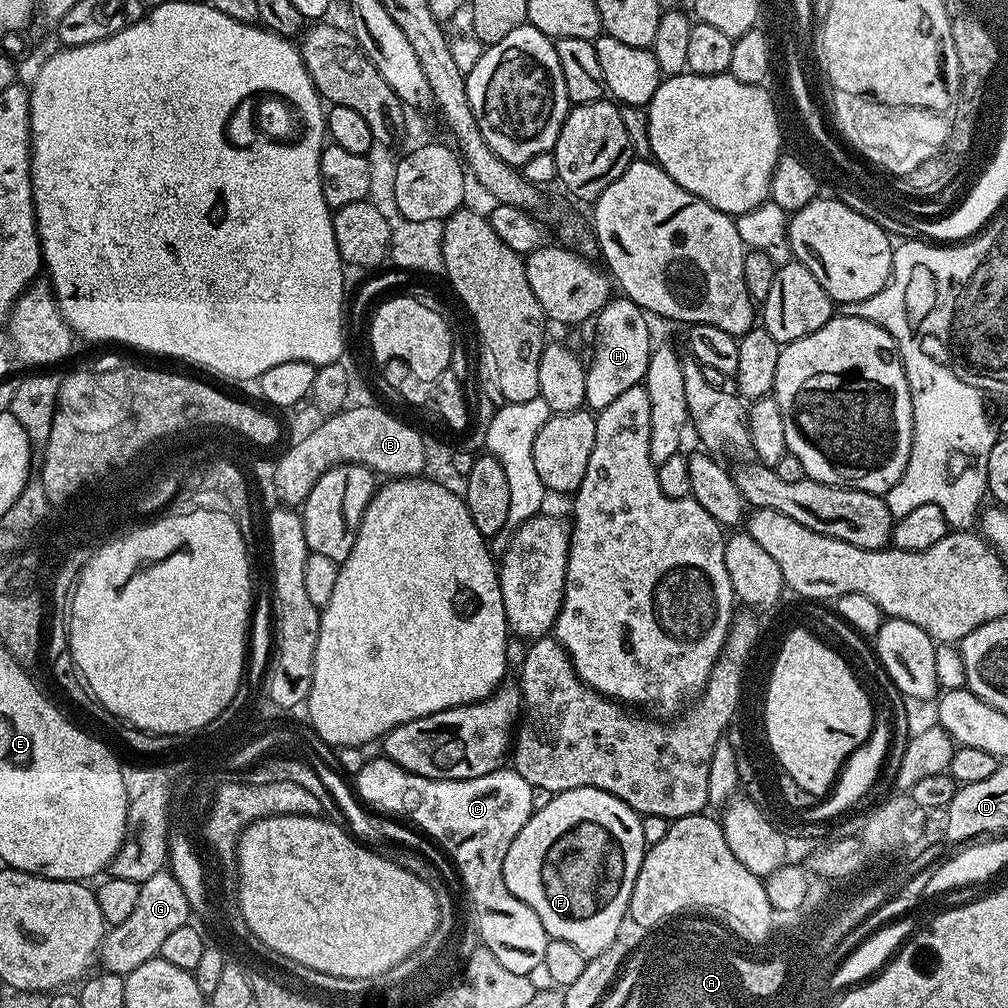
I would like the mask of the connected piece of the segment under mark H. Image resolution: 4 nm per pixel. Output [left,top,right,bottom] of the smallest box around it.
[585,296,652,412]

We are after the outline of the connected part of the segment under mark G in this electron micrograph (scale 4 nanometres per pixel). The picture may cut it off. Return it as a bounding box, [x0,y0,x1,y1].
[98,870,190,974]

